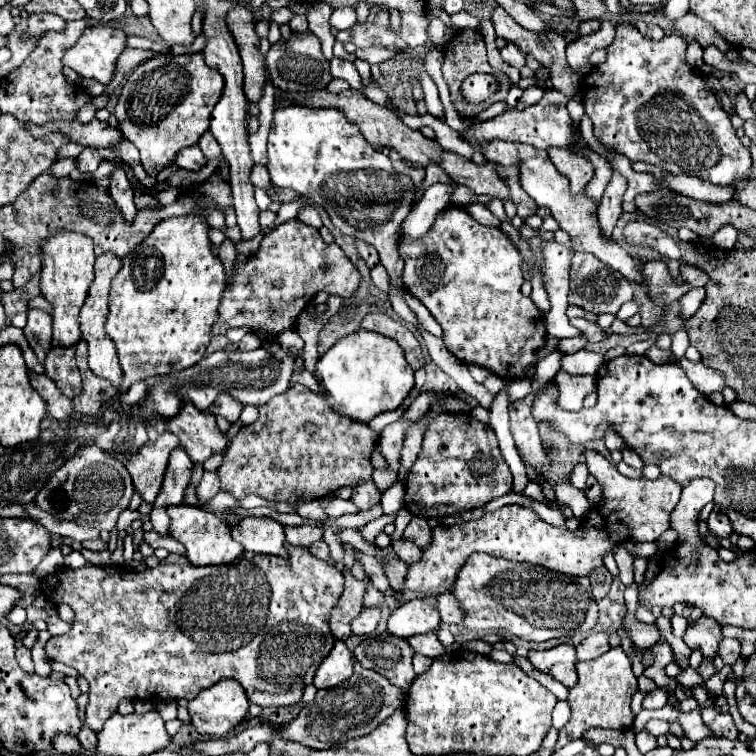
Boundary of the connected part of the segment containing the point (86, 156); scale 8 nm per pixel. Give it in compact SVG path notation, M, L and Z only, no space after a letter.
M85 148L79 156L77 156L77 168L81 170L81 172L85 172L85 174L93 174L97 168L99 168L99 164L103 162L103 158L101 158L101 154L99 154L99 150L95 150L95 148Z

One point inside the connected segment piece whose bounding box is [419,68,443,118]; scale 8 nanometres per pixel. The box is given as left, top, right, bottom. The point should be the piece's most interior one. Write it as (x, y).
(432, 100)

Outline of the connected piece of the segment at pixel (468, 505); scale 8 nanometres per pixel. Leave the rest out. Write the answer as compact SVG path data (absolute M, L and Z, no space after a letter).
M439 414L429 424L423 438L423 448L405 482L405 502L407 502L405 508L415 516L425 516L425 518L455 516L467 510L481 508L489 500L511 492L511 482L513 482L513 474L505 458L501 456L497 436L489 424L483 424L469 414Z

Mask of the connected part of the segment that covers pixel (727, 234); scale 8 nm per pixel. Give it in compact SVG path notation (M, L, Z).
M723 226L713 237L713 245L721 250L731 250L737 242L737 232L731 226Z

